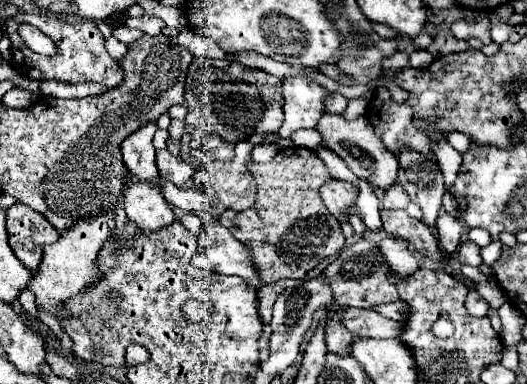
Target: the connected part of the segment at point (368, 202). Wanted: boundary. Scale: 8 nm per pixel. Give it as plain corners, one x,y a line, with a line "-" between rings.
357,181
357,185
359,185
359,197
357,197
355,205
357,205
357,209
361,211
361,213
359,213
359,215
361,215
361,221
363,221
369,229
377,231
377,229
381,229
381,225
383,225
383,223
381,223
381,217
379,217
379,201
377,201
373,189
369,189
369,183
367,183
367,181

